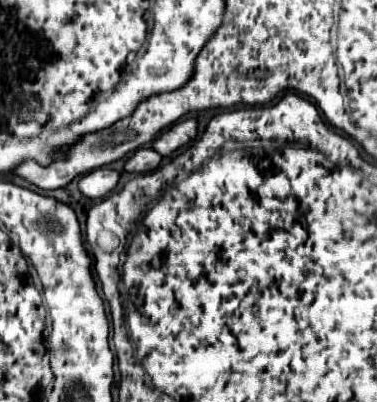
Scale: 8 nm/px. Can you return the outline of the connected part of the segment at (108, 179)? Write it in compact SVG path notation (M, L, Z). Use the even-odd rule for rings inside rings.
M97 168L91 174L87 174L87 176L81 178L79 188L81 188L81 192L87 198L103 198L103 196L107 196L117 186L119 178L121 178L121 174L115 172L115 170Z

